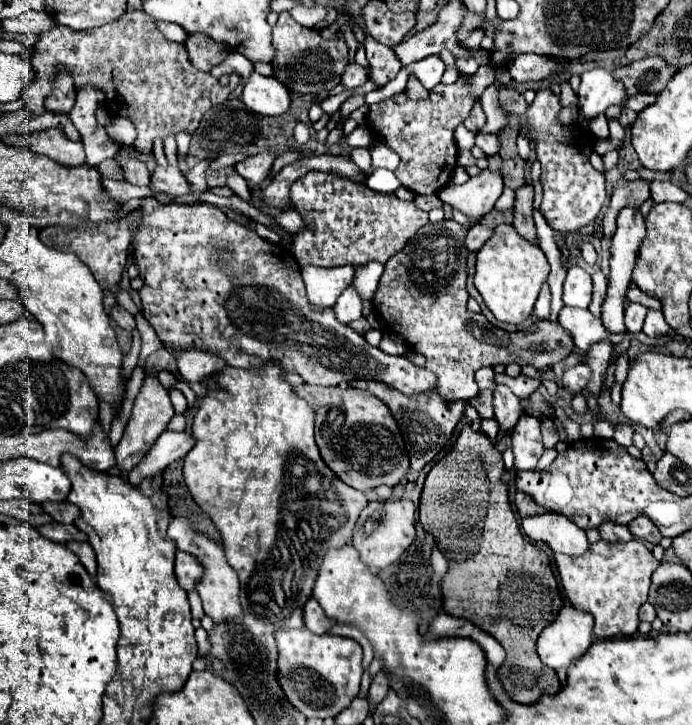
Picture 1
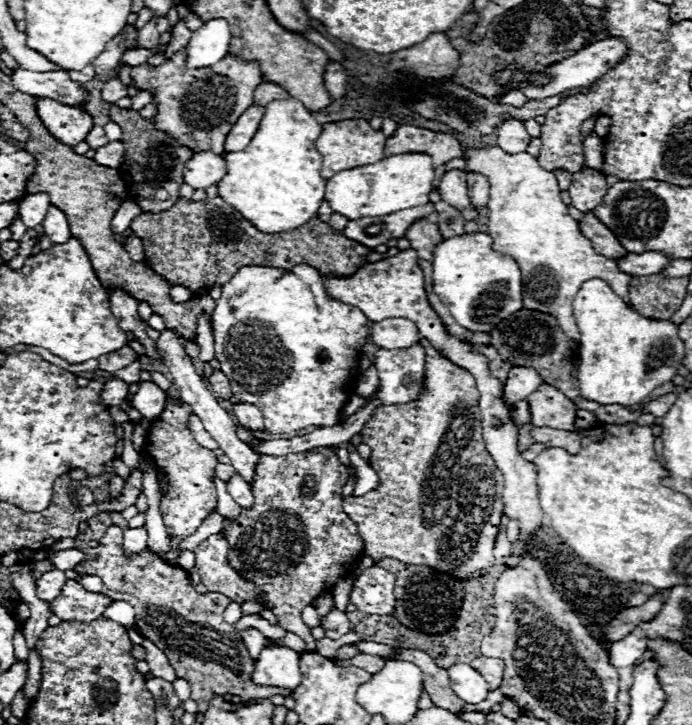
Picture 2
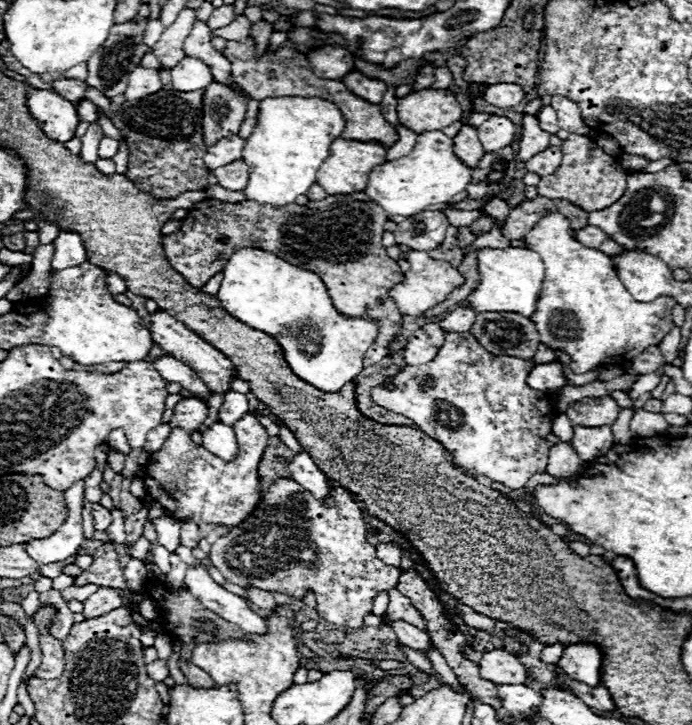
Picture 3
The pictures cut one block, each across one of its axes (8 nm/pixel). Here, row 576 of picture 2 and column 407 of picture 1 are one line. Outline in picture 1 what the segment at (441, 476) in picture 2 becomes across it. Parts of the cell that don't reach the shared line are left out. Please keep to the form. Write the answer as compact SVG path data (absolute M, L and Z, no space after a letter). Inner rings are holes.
M302 384L294 392L306 400L316 414L316 444L326 466L348 486L370 492L380 484L396 486L410 468L400 430L390 410L360 388L322 388Z

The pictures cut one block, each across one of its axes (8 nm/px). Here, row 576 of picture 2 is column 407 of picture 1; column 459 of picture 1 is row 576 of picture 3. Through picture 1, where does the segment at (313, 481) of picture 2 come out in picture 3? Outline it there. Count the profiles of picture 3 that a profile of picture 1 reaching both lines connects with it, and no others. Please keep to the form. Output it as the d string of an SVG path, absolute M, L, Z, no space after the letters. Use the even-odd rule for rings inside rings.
M276 478L262 492L262 498L256 504L254 512L242 524L228 528L226 534L212 544L210 560L228 582L238 584L240 588L254 586L266 592L290 594L296 600L302 600L306 592L314 592L318 614L324 620L342 622L352 628L362 626L362 618L370 614L374 598L388 588L396 588L402 574L400 568L384 564L376 558L374 546L366 540L366 522L362 518L362 510L352 500L350 492L336 484L330 484L326 502L320 502L310 498L306 488L288 478Z

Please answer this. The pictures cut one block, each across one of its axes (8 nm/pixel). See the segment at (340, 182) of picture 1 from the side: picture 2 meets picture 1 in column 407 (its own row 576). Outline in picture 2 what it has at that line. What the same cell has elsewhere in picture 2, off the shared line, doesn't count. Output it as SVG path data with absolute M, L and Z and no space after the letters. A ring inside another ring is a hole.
M214 534L200 542L200 546L194 550L196 554L196 570L202 578L202 584L210 592L220 592L228 596L232 602L256 602L262 608L270 610L270 606L258 602L262 596L262 590L250 584L250 580L244 580L228 562L228 550L230 542L222 534Z

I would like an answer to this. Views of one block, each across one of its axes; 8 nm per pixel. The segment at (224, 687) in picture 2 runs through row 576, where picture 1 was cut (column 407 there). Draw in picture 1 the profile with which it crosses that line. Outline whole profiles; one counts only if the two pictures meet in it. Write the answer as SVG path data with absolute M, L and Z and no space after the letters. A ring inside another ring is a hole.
M460 78L452 86L438 84L428 100L406 100L404 94L396 94L388 100L372 104L366 116L366 126L374 132L376 140L384 142L388 148L400 156L400 166L394 172L402 186L416 194L438 194L448 182L456 168L458 148L454 142L454 130L470 114L476 98L470 94L466 82ZM432 94L436 94L432 98ZM438 94L444 94L440 98Z

